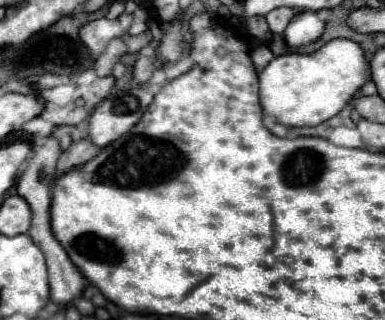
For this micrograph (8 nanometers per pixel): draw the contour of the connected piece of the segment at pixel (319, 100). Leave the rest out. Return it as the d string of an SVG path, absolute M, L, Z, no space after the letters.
M333 39L313 55L301 55L301 53L281 55L281 57L275 57L259 75L261 107L267 115L271 115L277 123L285 127L315 127L335 117L349 103L353 93L361 89L365 81L369 81L365 73L367 73L367 61L363 57L363 51L357 43L349 39Z

